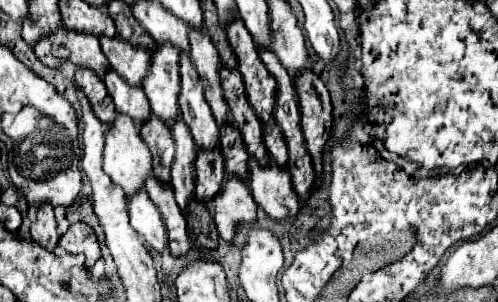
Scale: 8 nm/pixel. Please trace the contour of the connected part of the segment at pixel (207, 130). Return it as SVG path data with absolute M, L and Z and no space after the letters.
M181 54L179 66L181 66L179 68L179 74L181 74L179 110L191 130L195 144L199 148L211 148L219 142L219 126L213 118L209 104L203 98L201 78L199 78L189 54Z

